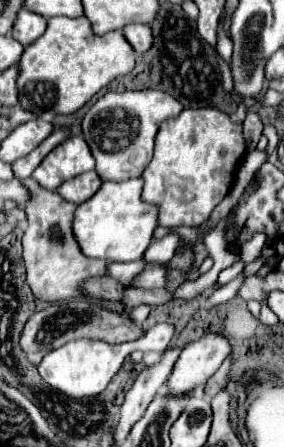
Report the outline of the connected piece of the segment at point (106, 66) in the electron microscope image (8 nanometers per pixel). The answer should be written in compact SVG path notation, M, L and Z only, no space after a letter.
M53 17L47 19L45 33L25 47L19 61L19 105L35 115L43 111L75 113L95 93L113 79L127 75L135 67L135 51L121 31L93 35L85 17Z

